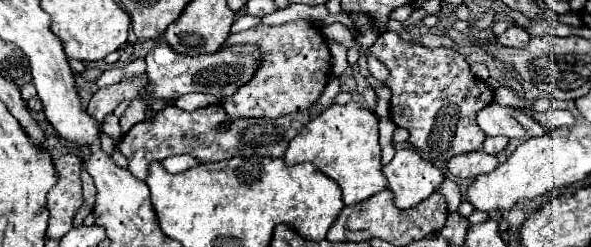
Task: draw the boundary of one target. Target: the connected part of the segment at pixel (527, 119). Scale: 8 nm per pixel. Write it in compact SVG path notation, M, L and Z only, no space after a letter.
M489 105L477 113L477 123L489 137L505 135L509 139L531 139L545 133L545 129L541 129L541 125L525 111L499 105Z

